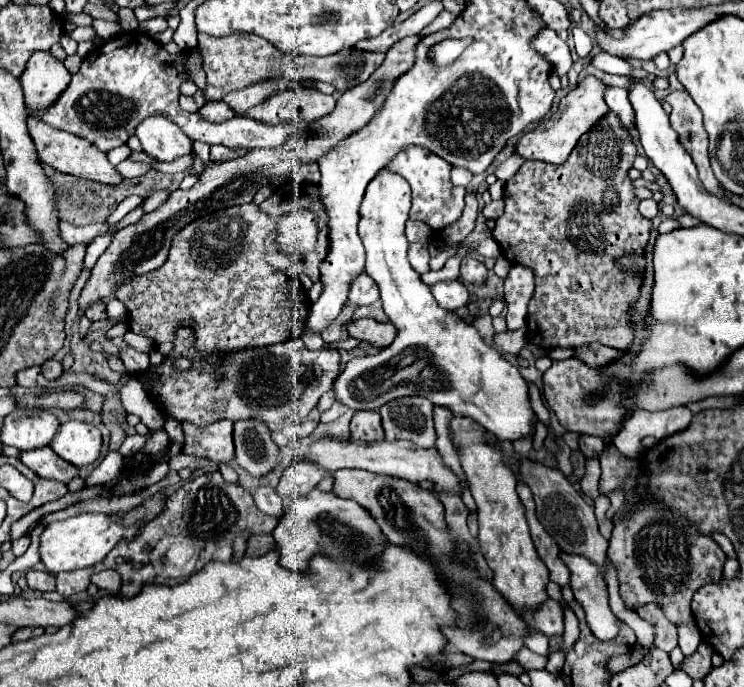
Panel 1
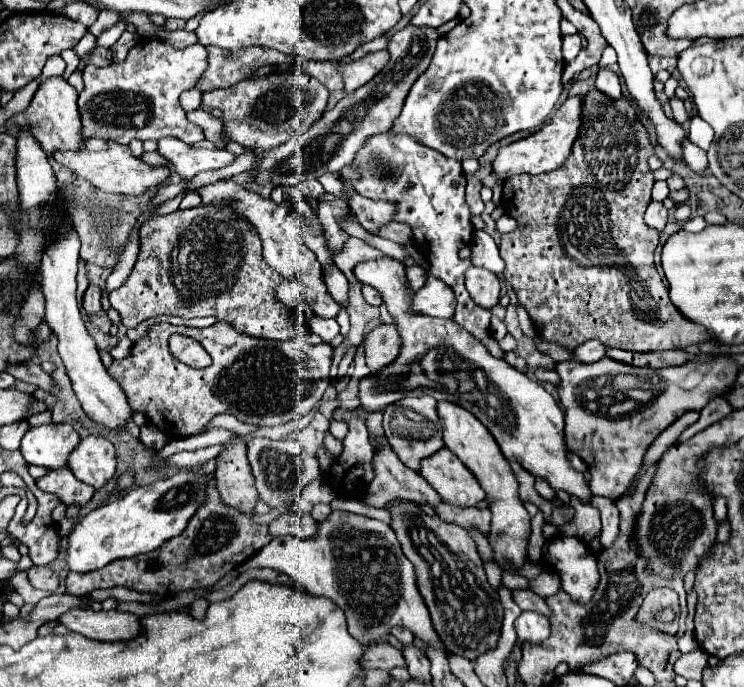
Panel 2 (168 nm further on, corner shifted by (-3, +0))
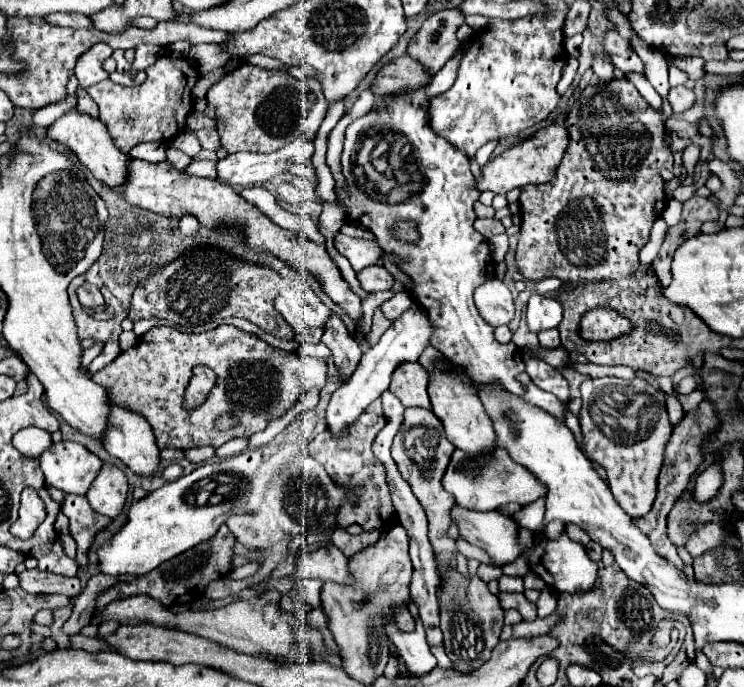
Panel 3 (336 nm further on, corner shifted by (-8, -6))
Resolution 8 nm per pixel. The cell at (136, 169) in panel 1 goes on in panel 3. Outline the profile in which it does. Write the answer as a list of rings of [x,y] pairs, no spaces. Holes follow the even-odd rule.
[[[166,150],[166,162],[170,164],[170,166],[174,166],[176,170],[186,170],[186,166],[192,162],[190,160],[190,156],[186,156],[184,152],[180,152],[180,150]]]

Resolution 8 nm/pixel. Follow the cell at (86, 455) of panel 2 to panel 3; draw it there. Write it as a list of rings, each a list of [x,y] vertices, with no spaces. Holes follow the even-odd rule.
[[[104,462],[98,476],[90,484],[86,498],[96,512],[106,514],[108,518],[116,518],[126,502],[126,494],[128,494],[126,474],[116,464]]]

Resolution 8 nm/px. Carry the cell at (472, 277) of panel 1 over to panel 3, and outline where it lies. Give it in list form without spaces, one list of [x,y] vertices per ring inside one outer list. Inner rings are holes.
[[[496,276],[474,290],[474,302],[480,316],[492,326],[508,324],[514,318],[512,294],[508,286]]]

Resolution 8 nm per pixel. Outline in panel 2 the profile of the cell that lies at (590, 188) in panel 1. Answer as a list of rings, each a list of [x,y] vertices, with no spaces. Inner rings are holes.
[[[593,88],[593,90],[589,90],[583,96],[581,108],[583,108],[583,118],[581,118],[581,126],[579,126],[579,138],[575,140],[575,144],[571,148],[571,154],[567,156],[567,162],[563,162],[563,166],[559,170],[553,170],[553,172],[547,172],[547,174],[537,174],[537,176],[529,176],[529,174],[511,176],[503,184],[503,196],[501,196],[503,208],[519,224],[517,230],[501,236],[501,244],[499,244],[501,258],[507,264],[503,278],[513,286],[519,302],[529,312],[529,316],[531,316],[531,320],[535,324],[537,334],[541,338],[545,338],[547,342],[555,342],[555,344],[567,346],[571,350],[577,348],[577,346],[581,346],[587,340],[593,340],[593,338],[599,340],[599,342],[603,342],[603,346],[607,346],[607,348],[621,348],[621,350],[629,350],[629,352],[655,352],[655,350],[677,350],[677,348],[683,350],[687,346],[703,344],[707,340],[713,340],[713,336],[703,326],[693,324],[691,320],[687,320],[673,306],[673,302],[669,300],[669,292],[667,292],[665,284],[661,282],[659,272],[657,272],[655,262],[653,262],[653,252],[655,252],[657,242],[659,242],[657,240],[659,232],[655,232],[653,228],[649,228],[643,222],[643,214],[645,214],[647,204],[651,202],[651,188],[653,188],[653,182],[655,182],[653,170],[647,164],[647,160],[655,154],[655,148],[653,148],[653,144],[649,140],[647,128],[639,120],[637,106],[627,96],[607,98],[607,94],[603,94],[603,92],[599,92],[599,90]]]

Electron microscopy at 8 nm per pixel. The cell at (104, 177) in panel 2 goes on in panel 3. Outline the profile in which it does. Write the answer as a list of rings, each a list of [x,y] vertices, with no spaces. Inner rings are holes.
[[[130,158],[128,162],[128,176],[126,182],[120,184],[120,188],[112,188],[118,196],[122,196],[128,204],[162,214],[162,216],[184,216],[192,214],[196,216],[204,226],[214,228],[218,222],[244,226],[244,232],[248,234],[248,244],[258,250],[268,250],[274,256],[288,262],[298,272],[312,272],[318,282],[324,286],[324,292],[330,294],[330,298],[344,308],[344,312],[350,314],[350,318],[360,318],[360,298],[348,288],[348,284],[342,280],[338,266],[332,262],[326,248],[316,246],[312,240],[308,240],[304,234],[294,234],[288,230],[282,230],[276,226],[270,218],[266,218],[258,208],[254,208],[250,202],[246,202],[242,196],[238,196],[228,184],[220,184],[220,180],[210,178],[198,178],[188,172],[176,172],[166,162],[150,164],[138,158]]]

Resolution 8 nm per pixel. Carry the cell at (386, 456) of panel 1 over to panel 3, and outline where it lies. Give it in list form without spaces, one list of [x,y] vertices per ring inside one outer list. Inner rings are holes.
[[[500,446],[480,456],[468,456],[466,452],[454,450],[452,460],[442,476],[442,486],[456,498],[458,506],[468,510],[482,510],[482,512],[496,510],[498,506],[504,506],[508,502],[518,502],[526,506],[536,498],[546,496],[544,486],[538,484],[532,472],[528,472],[526,468],[520,468],[514,460],[508,460],[506,452]]]

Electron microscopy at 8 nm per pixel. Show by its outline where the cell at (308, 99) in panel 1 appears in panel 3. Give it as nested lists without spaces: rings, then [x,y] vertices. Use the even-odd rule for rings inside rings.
[[[246,62],[214,84],[206,98],[208,106],[216,108],[216,116],[224,120],[224,124],[218,124],[218,134],[220,144],[224,144],[230,154],[244,150],[268,154],[298,136],[314,140],[328,110],[328,100],[318,80],[298,80],[288,72],[262,70]]]

